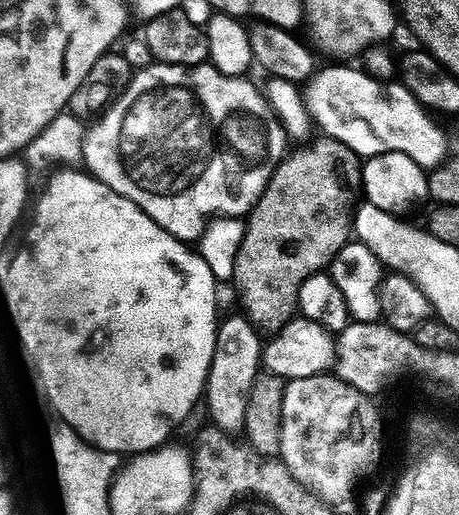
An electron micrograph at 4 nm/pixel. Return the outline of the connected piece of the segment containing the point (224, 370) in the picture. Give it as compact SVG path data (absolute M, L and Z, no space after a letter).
M245 314L230 315L218 324L218 344L206 378L204 403L210 406L213 426L227 433L238 433L245 428L250 390L262 367L263 336Z

